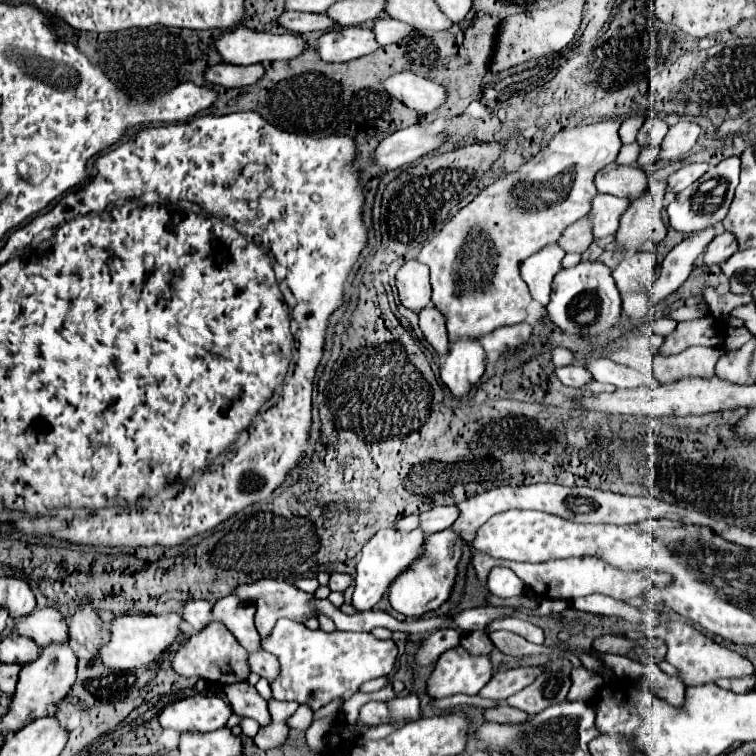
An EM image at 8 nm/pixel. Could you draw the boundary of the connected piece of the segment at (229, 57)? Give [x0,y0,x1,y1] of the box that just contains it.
[216,28,308,64]

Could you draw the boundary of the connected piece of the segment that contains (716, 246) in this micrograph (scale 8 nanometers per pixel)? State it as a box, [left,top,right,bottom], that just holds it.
[702,232,738,268]

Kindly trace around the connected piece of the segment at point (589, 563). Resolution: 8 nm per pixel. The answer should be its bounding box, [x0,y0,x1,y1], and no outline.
[472,552,668,602]

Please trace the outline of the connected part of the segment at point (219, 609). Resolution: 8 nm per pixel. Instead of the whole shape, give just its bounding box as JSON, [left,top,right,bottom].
[212,596,262,654]

